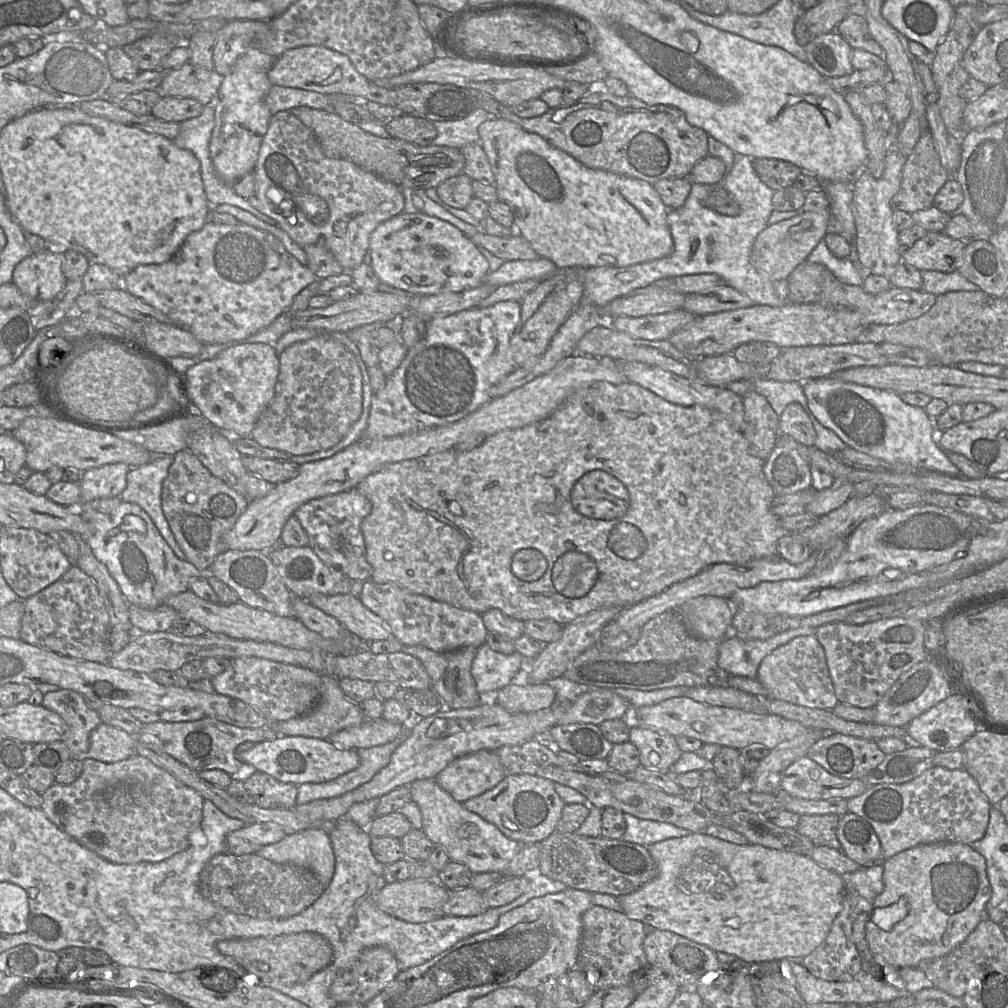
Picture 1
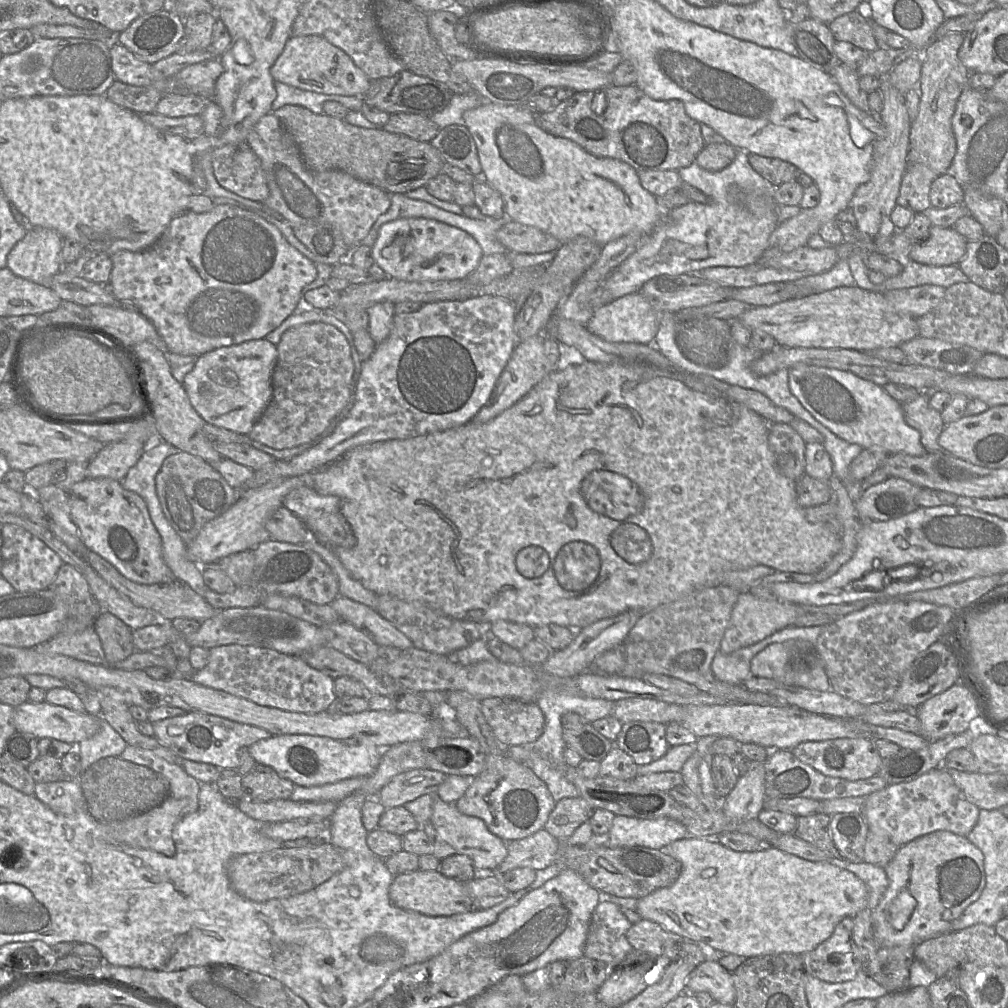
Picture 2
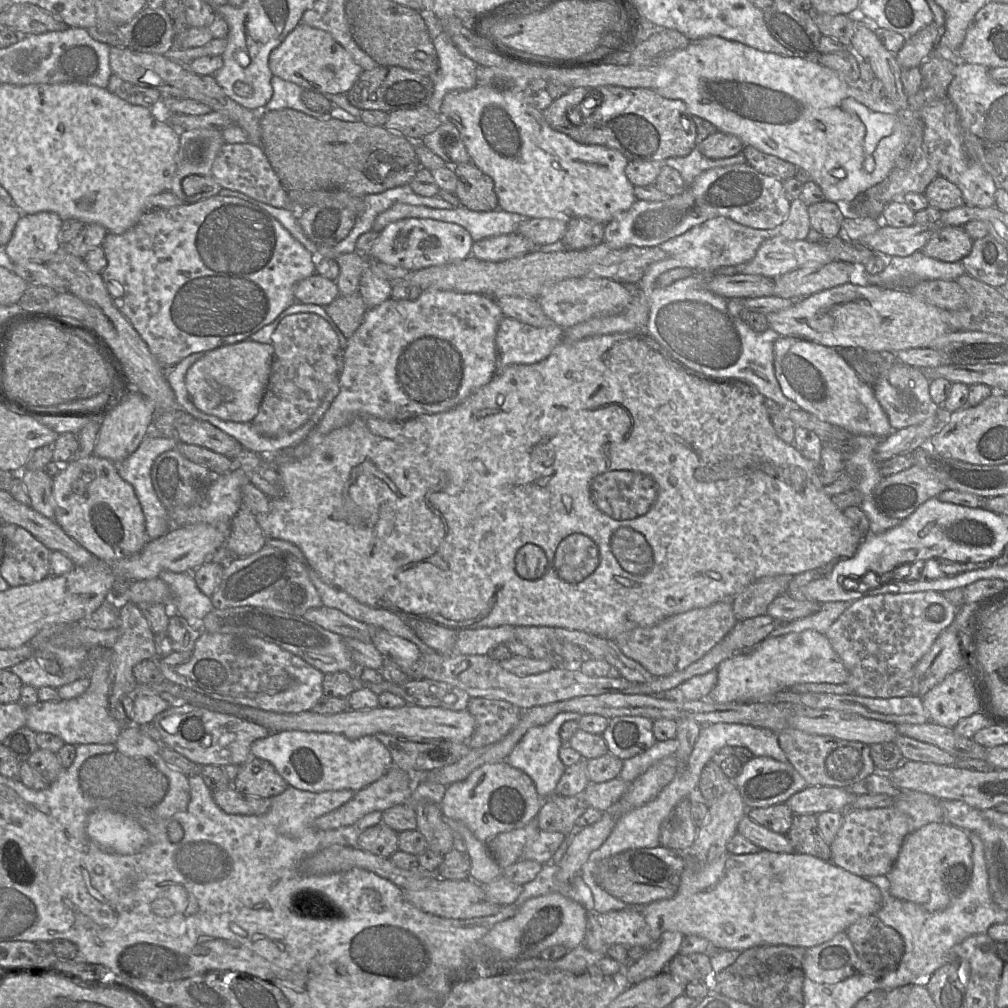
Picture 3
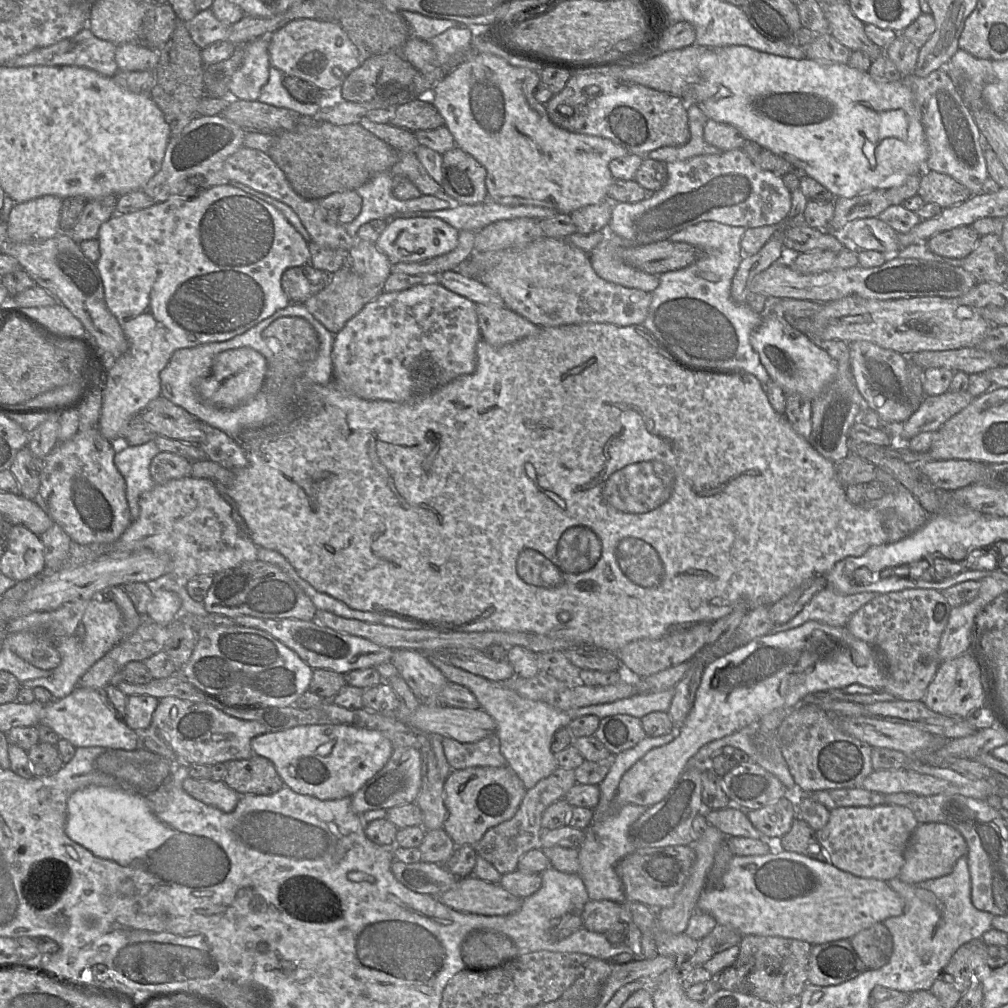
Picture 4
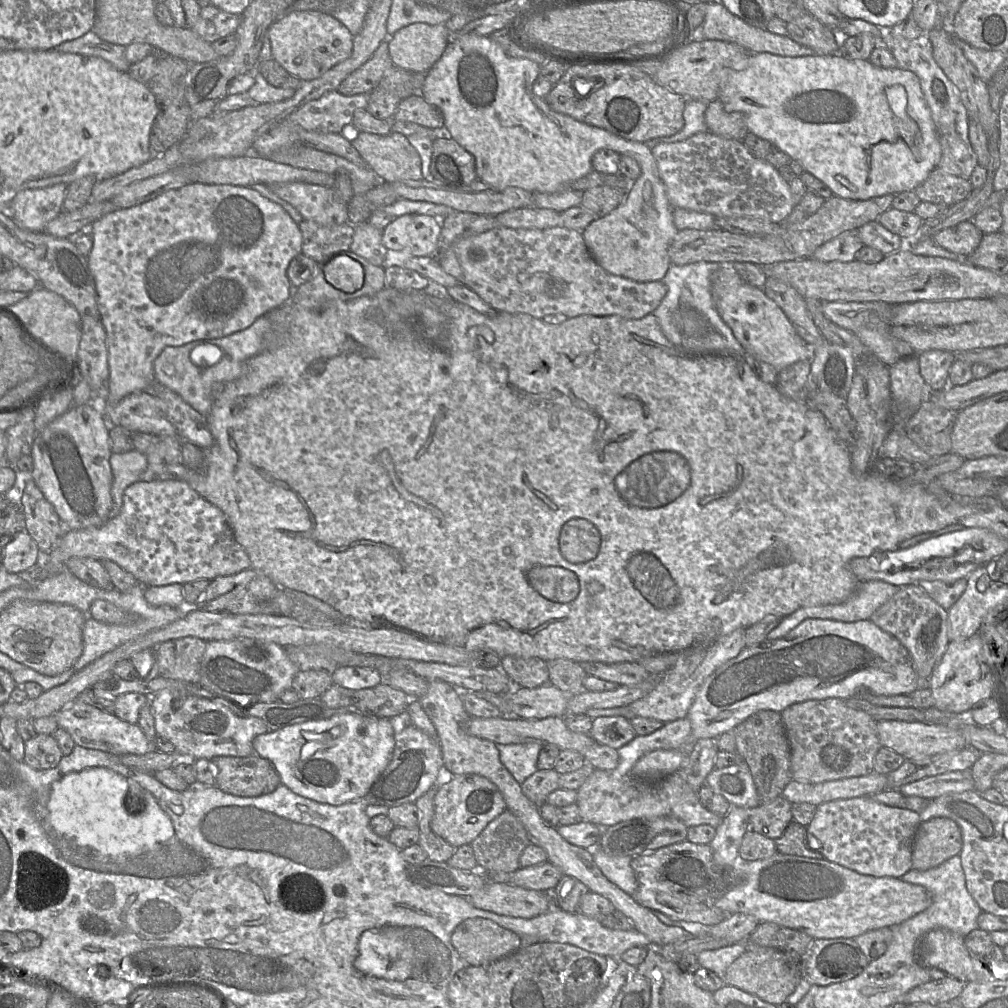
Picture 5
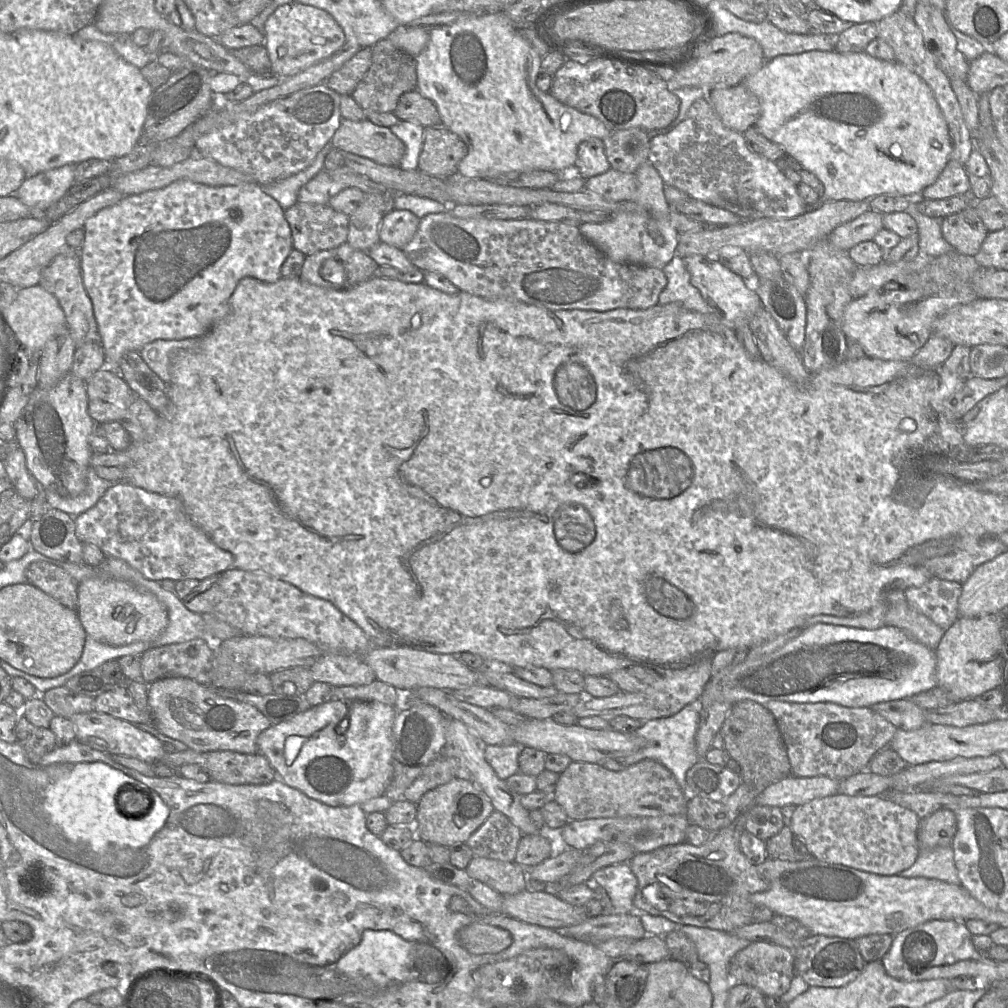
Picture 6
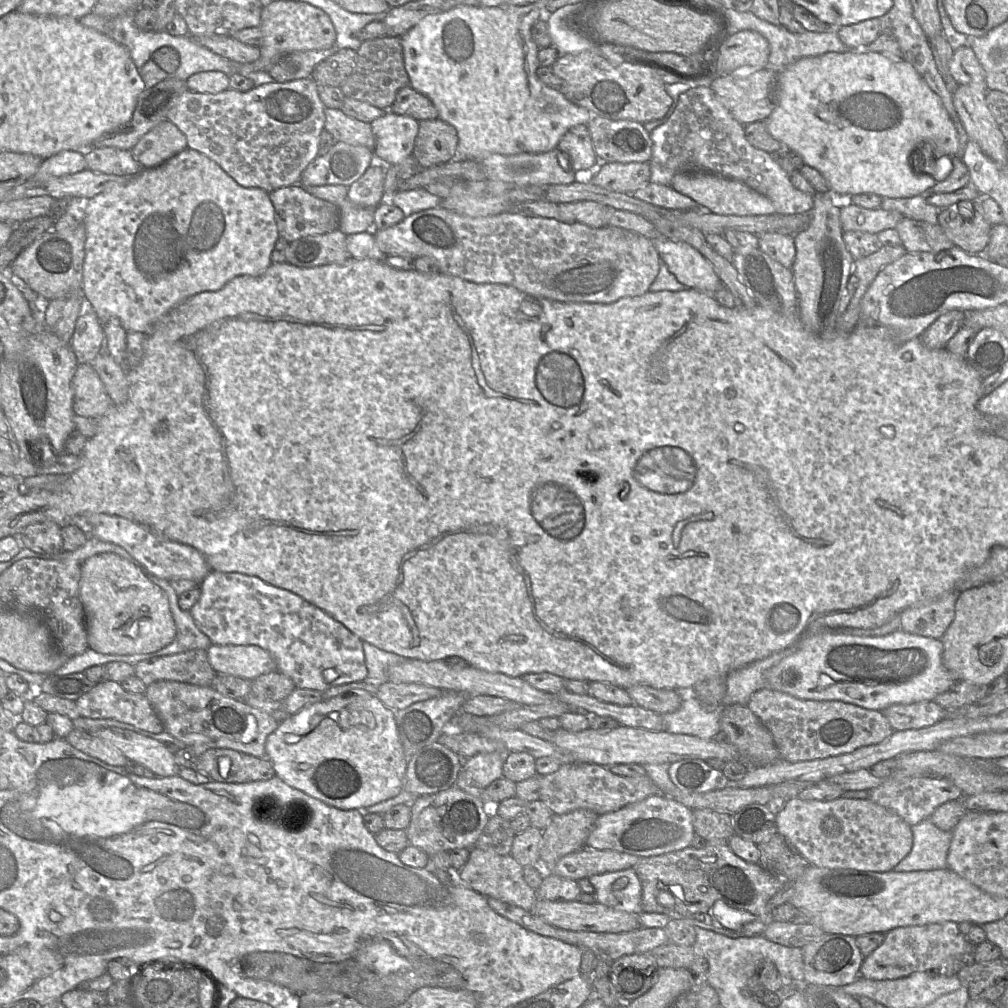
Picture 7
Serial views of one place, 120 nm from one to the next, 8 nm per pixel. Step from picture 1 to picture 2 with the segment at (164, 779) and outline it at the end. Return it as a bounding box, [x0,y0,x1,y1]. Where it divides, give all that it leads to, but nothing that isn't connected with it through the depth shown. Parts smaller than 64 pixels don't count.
[34,745,201,857]

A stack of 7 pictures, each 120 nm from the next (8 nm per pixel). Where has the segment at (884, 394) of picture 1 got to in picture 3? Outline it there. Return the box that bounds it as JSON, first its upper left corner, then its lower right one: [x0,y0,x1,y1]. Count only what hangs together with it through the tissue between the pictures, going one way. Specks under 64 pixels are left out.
[774,336,892,439]

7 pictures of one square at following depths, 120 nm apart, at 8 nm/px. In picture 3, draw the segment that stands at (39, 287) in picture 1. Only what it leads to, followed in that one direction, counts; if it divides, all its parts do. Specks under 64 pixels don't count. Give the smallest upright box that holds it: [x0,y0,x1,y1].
[5,212,62,264]

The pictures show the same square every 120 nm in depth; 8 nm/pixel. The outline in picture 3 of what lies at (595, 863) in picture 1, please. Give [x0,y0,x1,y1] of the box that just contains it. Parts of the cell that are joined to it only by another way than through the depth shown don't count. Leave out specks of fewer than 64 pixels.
[595,848,684,905]

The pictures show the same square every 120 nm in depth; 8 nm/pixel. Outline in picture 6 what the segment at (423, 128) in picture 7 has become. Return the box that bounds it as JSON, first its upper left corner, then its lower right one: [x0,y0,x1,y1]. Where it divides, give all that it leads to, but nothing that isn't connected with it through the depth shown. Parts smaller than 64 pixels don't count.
[418,125,468,178]

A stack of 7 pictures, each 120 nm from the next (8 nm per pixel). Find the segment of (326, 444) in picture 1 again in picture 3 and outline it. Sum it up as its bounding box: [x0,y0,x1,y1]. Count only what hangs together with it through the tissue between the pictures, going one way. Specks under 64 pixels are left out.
[252,313,344,437]

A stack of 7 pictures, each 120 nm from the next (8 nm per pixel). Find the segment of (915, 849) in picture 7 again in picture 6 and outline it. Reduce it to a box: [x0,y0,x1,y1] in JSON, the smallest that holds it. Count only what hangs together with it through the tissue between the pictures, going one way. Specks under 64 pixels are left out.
[898,846,960,884]

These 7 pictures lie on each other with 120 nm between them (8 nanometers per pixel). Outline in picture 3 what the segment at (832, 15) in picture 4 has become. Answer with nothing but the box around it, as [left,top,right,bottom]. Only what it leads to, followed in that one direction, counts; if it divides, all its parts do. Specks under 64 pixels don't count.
[849,21,908,109]

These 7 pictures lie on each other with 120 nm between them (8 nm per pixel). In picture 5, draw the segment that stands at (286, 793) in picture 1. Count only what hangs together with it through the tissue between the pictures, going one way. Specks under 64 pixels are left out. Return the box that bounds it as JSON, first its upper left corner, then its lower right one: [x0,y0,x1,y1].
[210,753,281,796]

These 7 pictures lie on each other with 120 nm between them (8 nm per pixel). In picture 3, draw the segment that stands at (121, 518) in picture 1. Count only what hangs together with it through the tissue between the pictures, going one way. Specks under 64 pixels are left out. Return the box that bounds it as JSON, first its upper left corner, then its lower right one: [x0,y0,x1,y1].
[52,454,149,563]

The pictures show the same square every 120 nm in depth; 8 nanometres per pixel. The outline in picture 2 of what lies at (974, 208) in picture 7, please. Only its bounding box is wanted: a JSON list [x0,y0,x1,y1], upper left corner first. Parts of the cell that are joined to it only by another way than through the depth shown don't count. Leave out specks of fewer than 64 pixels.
[908,226,967,266]

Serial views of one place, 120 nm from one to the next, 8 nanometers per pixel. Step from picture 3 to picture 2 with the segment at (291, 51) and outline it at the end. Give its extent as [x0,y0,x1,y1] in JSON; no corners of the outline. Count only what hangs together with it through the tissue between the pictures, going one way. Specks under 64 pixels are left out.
[270,36,370,97]

